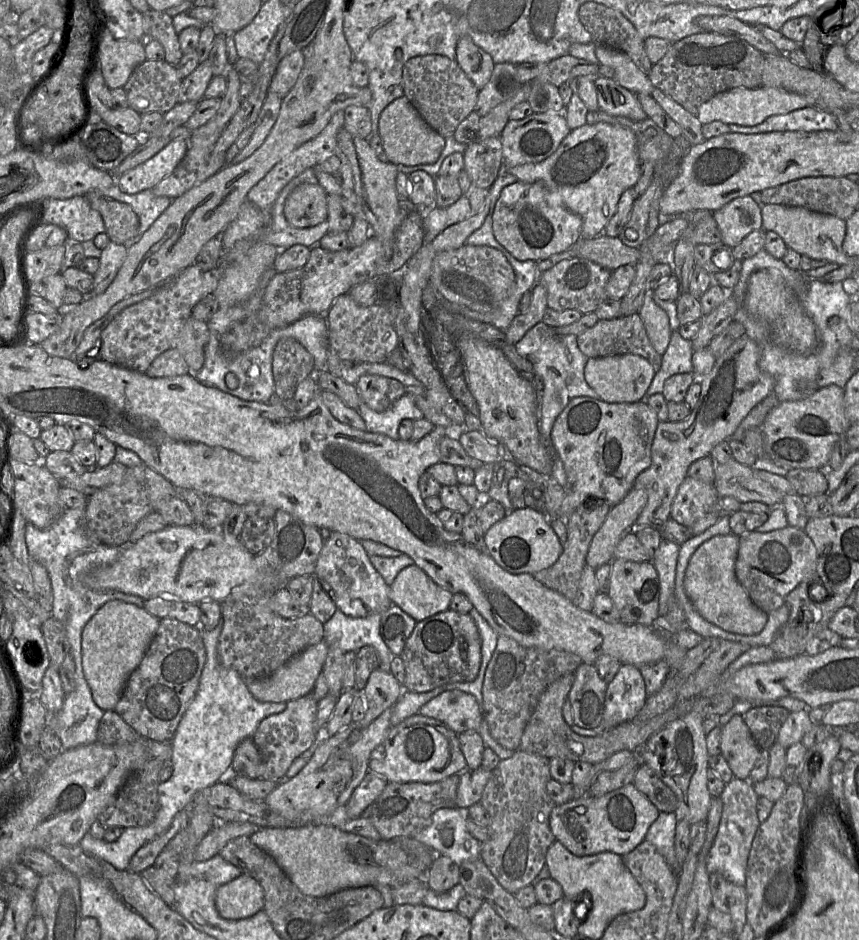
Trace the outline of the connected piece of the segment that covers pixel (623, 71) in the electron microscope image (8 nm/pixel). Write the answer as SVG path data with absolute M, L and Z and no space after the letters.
M597 44L595 52L600 64L601 76L613 78L636 95L652 94L655 87L651 80L627 54L604 44Z

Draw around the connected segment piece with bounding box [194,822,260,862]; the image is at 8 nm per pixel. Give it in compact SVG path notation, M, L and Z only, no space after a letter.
M221 822L218 823L196 847L195 861L201 862L217 855L232 839L240 836L250 837L260 829L249 822Z

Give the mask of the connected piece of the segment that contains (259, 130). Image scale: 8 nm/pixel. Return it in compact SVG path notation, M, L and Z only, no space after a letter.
M268 90L255 122L255 130L247 146L229 164L237 164L251 156L265 141L278 117L281 100L275 92Z

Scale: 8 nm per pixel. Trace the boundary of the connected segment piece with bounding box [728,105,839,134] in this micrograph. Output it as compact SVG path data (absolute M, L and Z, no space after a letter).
M809 105L786 114L772 115L755 126L728 124L730 131L742 134L758 134L773 131L837 131L839 130L835 115Z

